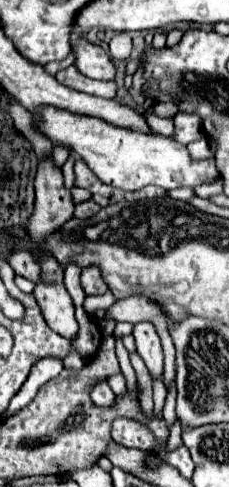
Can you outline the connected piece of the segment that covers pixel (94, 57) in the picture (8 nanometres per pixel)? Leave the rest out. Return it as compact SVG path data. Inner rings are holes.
M74 29L72 31L72 49L76 53L76 67L90 79L102 79L102 81L114 81L116 67L112 65L112 59L102 47L96 47L86 41L86 37Z

